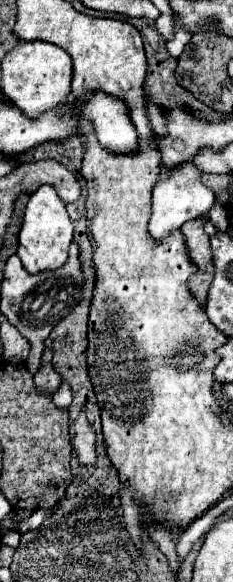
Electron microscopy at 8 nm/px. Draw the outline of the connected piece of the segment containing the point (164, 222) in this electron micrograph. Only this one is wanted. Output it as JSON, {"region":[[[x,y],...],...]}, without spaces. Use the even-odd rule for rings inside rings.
{"region":[[[185,161],[177,169],[169,169],[169,177],[161,179],[153,189],[153,205],[151,205],[151,221],[149,233],[155,239],[167,237],[171,231],[181,229],[181,225],[189,219],[197,219],[209,213],[213,205],[213,191],[207,185],[201,185],[201,169],[193,165],[193,161]]]}

